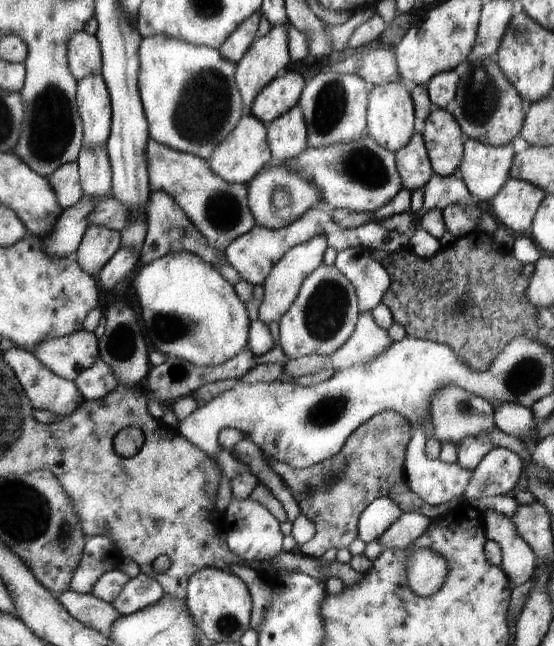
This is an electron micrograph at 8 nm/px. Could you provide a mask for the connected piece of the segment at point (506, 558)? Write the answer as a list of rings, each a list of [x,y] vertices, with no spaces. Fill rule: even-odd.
[[[493,510],[484,511],[485,514],[485,536],[495,541],[501,549],[501,570],[506,574],[512,588],[520,587],[520,584],[531,580],[537,570],[537,559],[528,544],[517,534],[513,521],[505,515]]]

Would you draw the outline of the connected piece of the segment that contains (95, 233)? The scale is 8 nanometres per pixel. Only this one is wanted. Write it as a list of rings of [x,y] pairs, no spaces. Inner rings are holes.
[[[90,225],[74,254],[79,268],[95,277],[120,248],[118,231]]]

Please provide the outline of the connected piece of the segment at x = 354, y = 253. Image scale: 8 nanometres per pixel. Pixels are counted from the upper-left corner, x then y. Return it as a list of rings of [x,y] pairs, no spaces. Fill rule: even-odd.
[[[358,246],[338,251],[332,265],[341,274],[344,274],[354,286],[359,313],[371,312],[382,303],[384,294],[390,288],[391,278],[387,271],[371,256],[370,250]]]

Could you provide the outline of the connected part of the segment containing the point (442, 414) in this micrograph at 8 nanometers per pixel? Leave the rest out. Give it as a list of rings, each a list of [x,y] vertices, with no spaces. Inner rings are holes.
[[[447,387],[436,392],[430,402],[431,422],[434,428],[433,439],[441,445],[449,443],[460,445],[467,437],[478,437],[491,432],[495,426],[495,410],[482,398],[470,395],[459,387]]]

